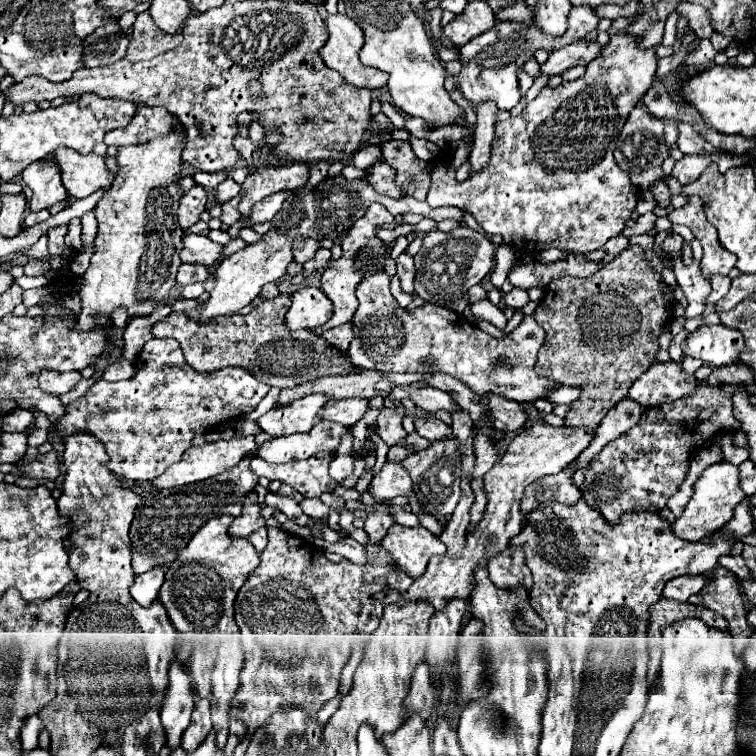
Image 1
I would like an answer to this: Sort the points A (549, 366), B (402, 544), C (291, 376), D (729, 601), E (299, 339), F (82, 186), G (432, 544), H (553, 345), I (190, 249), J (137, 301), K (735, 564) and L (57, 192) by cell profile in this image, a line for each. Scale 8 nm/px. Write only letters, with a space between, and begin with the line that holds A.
A H
B G
C E
D
F
I
J
K
L

